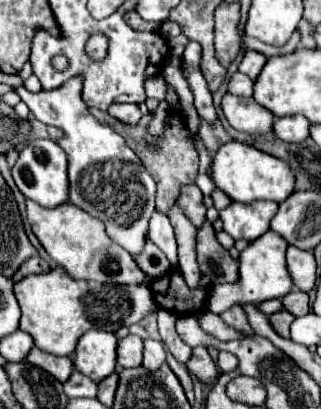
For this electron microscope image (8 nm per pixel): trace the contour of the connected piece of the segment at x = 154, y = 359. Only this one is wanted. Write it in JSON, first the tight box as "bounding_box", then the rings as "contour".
{"bounding_box":[144,338,166,370],"contour":[[[146,338],[144,340],[144,366],[148,370],[154,370],[154,368],[160,368],[160,364],[166,360],[166,350],[164,350],[164,344],[158,342],[158,340],[150,340]]]}

